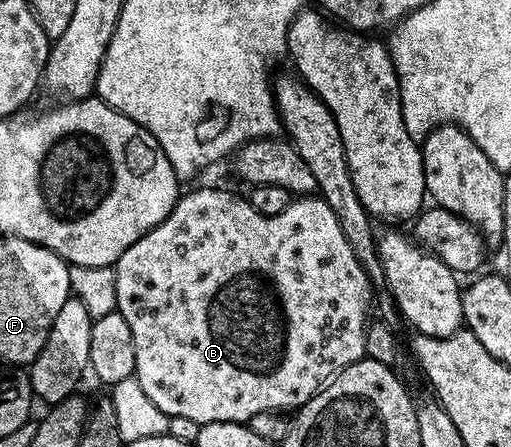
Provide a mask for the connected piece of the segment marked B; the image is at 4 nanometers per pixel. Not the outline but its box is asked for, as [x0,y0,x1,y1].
[114,190,375,424]

